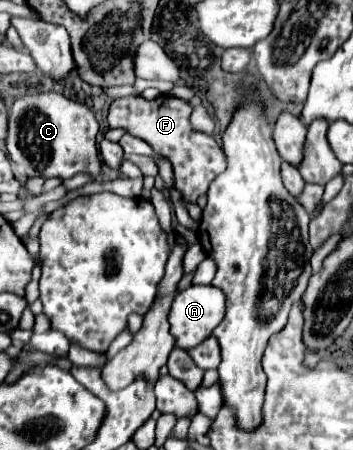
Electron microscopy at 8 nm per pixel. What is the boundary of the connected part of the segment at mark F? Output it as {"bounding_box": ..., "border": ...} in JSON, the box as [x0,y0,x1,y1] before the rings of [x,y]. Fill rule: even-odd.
{"bounding_box":[109,95,225,203],"border":[[[159,95],[153,101],[147,101],[143,97],[121,97],[115,99],[109,107],[109,127],[123,127],[127,133],[145,139],[153,151],[161,157],[167,157],[173,163],[175,171],[175,187],[181,191],[185,201],[195,203],[199,195],[203,195],[209,187],[209,183],[225,169],[225,155],[219,147],[219,143],[205,133],[197,133],[191,129],[189,115],[193,107],[177,97]]]}

